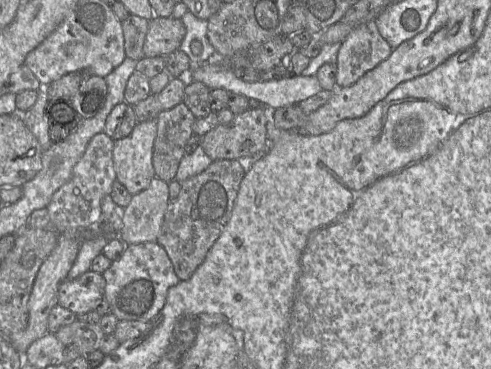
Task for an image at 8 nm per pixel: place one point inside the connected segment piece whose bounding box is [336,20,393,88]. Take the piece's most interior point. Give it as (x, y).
(364, 48)

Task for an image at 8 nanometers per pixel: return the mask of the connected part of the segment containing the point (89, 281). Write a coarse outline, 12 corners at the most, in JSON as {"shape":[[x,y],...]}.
{"shape":[[87,271],[66,279],[58,305],[75,315],[94,311],[105,279]]}

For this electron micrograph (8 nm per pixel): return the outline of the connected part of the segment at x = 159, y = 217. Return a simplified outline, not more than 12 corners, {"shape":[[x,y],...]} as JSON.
{"shape":[[154,177],[119,211],[125,245],[155,242],[168,183]]}

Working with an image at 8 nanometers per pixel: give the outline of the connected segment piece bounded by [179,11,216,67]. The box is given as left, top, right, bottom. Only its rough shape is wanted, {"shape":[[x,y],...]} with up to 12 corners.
{"shape":[[190,11],[181,20],[186,35],[179,50],[192,67],[216,51],[207,37],[208,20]]}

